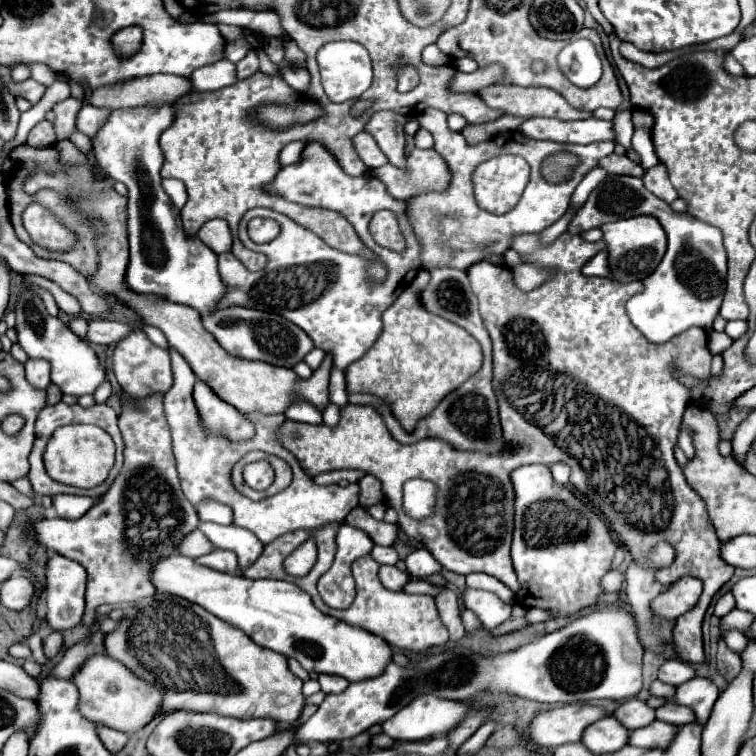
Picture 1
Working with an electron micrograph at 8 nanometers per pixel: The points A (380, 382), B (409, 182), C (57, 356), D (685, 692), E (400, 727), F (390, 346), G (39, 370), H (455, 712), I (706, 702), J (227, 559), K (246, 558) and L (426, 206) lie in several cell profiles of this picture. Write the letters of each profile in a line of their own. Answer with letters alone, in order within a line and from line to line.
A F
B
C
D I
E H
G
J
K
L

